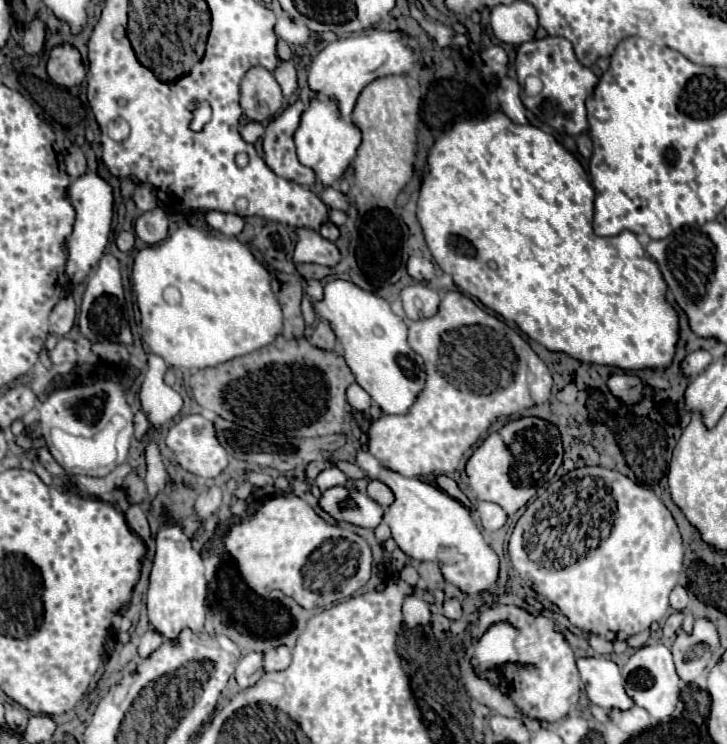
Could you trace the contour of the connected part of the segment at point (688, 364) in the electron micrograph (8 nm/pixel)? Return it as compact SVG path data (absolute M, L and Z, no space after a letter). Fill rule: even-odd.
M697 350L697 352L687 354L679 368L685 378L691 378L691 376L701 374L709 366L709 362L711 362L711 354L707 350Z

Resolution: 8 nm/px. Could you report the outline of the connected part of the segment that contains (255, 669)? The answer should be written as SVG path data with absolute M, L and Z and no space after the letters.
M245 654L237 668L235 668L235 680L239 684L239 688L249 688L253 686L263 674L263 656L261 654Z

